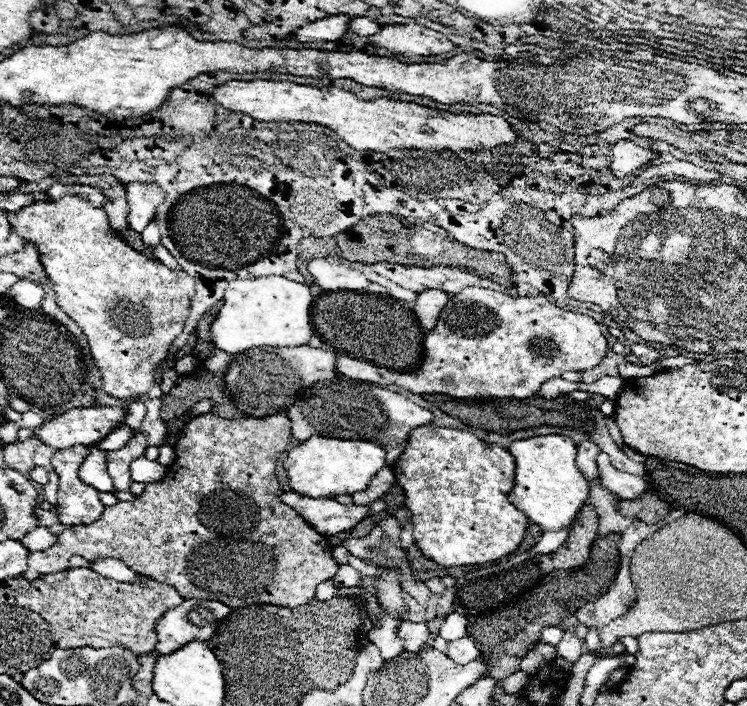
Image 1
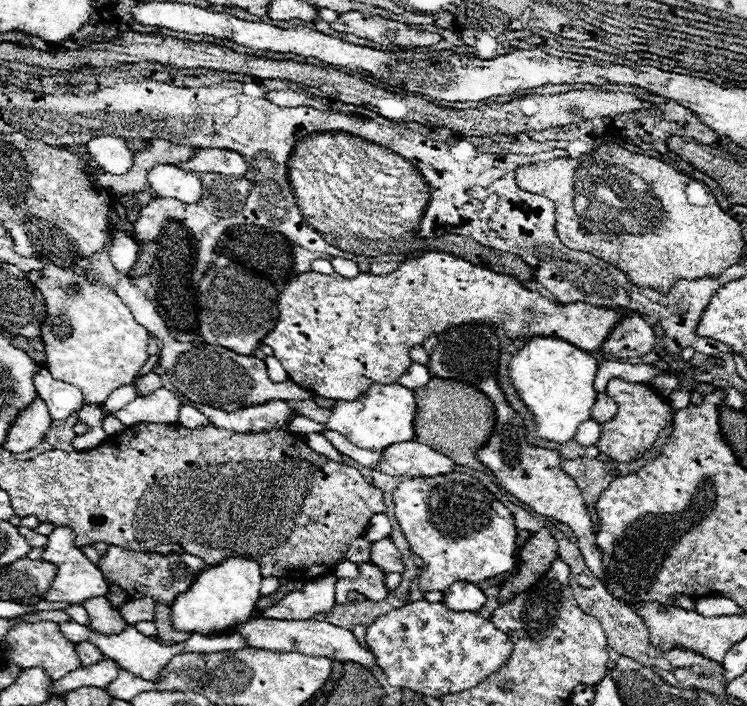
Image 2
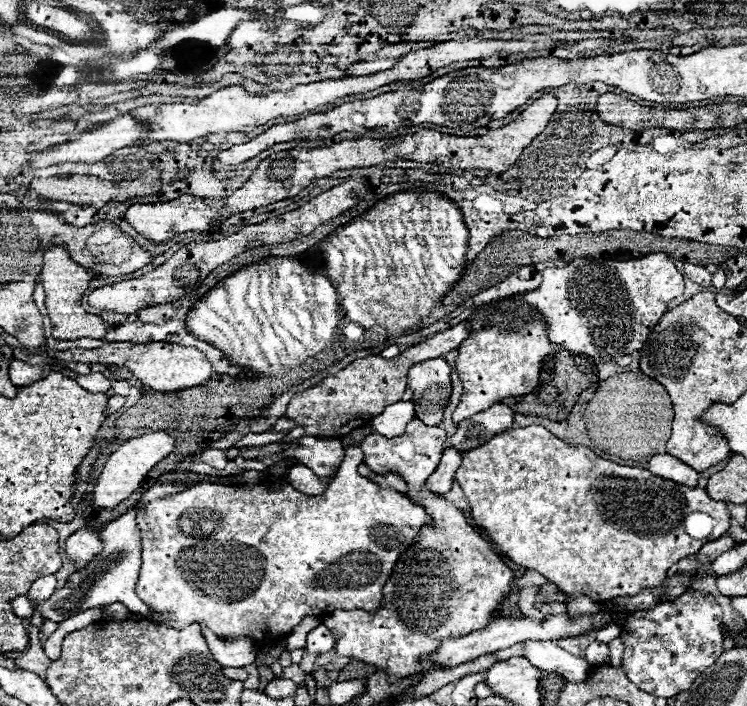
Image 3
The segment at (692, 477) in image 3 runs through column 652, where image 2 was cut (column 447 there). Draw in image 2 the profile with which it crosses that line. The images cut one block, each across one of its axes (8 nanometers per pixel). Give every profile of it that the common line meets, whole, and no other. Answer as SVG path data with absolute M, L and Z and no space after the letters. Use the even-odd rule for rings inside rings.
M400 442L400 444L392 444L384 450L384 458L376 466L376 470L390 474L390 476L438 476L438 474L454 472L456 464L448 456L444 456L420 442Z

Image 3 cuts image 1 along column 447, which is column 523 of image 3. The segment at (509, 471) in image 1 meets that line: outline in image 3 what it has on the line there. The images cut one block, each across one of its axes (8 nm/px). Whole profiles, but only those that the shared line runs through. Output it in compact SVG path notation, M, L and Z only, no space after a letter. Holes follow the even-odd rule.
M532 424L532 426L526 426L526 428L516 428L516 430L506 430L506 432L498 434L498 436L494 436L488 444L480 446L480 448L474 448L470 452L464 452L462 466L456 472L456 482L462 486L468 502L470 502L472 516L474 516L476 524L492 538L494 548L498 548L498 552L502 552L504 556L508 556L512 562L516 562L516 564L520 564L524 568L536 570L542 576L546 576L568 598L588 596L588 598L592 598L596 602L608 602L608 600L612 600L616 596L634 596L634 594L638 594L644 588L660 586L666 580L666 570L672 564L676 564L682 558L688 558L688 556L696 554L706 542L724 536L728 532L728 526L730 526L730 512L726 508L726 502L712 500L706 494L706 490L682 486L682 484L676 484L672 480L664 480L664 478L654 476L652 472L642 470L642 468L620 466L620 464L608 462L608 460L596 456L588 446L572 446L572 444L566 444L564 440L560 440L554 434L550 434L544 426L538 426L538 424ZM690 512L706 512L706 514L710 514L714 518L714 530L712 530L710 538L706 538L706 540L694 540L694 538L690 538L686 534L686 530L684 530L684 518Z

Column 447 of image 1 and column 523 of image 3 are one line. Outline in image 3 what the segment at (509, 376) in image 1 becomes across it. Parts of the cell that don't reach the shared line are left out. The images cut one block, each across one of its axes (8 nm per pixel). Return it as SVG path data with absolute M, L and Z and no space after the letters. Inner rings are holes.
M514 298L494 300L474 308L470 322L474 330L470 338L460 344L460 354L454 364L464 384L462 400L452 414L454 424L490 408L502 398L534 392L544 358L556 352L556 346L546 336L546 322L542 316Z

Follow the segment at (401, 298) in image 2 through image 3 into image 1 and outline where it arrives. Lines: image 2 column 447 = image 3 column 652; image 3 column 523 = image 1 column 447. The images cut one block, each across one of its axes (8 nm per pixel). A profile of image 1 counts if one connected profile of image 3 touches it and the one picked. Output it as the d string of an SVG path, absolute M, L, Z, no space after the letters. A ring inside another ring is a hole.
M424 290L414 302L414 314L424 330L434 330L442 308L448 302L448 294L442 290Z

